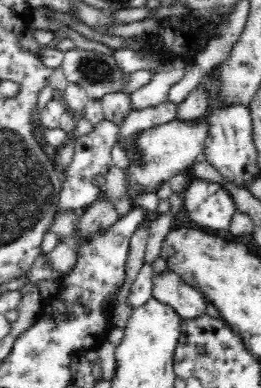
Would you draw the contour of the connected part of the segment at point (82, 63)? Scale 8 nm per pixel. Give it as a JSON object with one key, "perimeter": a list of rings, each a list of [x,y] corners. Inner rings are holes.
{"perimeter":[[[80,48],[64,51],[60,67],[69,83],[83,87],[87,95],[96,100],[108,93],[120,92],[131,74],[117,65],[113,54]]]}

